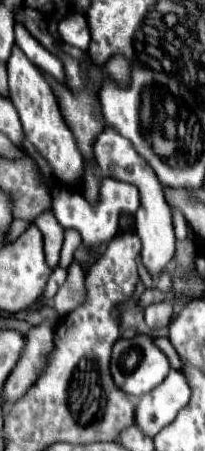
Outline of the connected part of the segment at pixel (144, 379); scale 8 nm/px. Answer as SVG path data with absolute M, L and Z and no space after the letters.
M136 334L130 340L120 338L114 344L110 368L112 368L112 378L116 380L116 384L120 388L124 388L124 392L128 392L130 396L138 398L146 392L150 392L152 388L156 388L158 384L162 384L162 380L170 372L170 362L168 362L166 354L156 346L152 334Z

